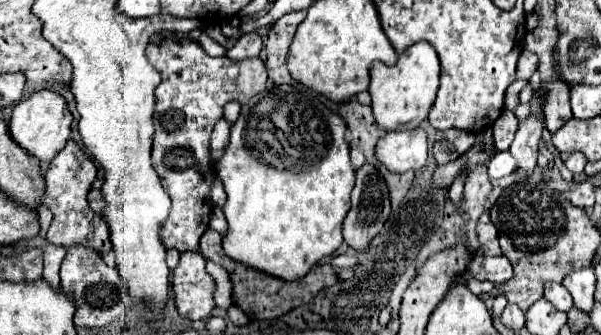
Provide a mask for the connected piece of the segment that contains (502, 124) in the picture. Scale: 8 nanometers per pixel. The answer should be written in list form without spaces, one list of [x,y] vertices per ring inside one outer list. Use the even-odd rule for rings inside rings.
[[[504,110],[492,126],[496,150],[508,151],[510,144],[512,144],[512,138],[516,134],[516,128],[518,128],[518,118],[510,110]]]

